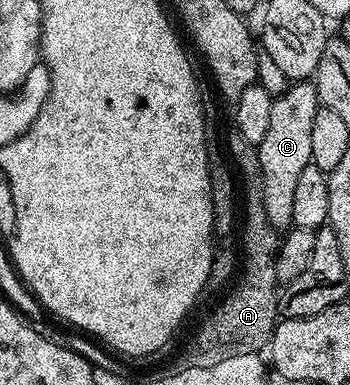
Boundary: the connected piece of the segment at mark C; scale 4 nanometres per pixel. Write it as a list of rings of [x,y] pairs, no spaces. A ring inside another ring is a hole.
[[[305,79],[289,84],[288,89],[273,100],[270,107],[270,123],[262,143],[258,147],[262,167],[262,195],[266,207],[266,219],[278,231],[293,228],[294,191],[302,170],[312,164],[310,134],[314,128],[314,115],[321,108],[316,86]]]

